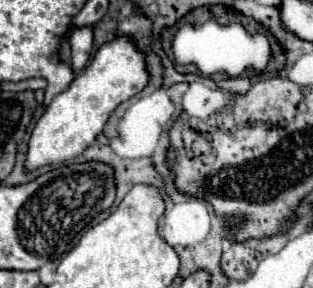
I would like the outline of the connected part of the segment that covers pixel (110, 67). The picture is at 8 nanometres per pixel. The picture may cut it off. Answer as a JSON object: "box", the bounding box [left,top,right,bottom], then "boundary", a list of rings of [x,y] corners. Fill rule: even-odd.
{"box":[26,35,150,169],"boundary":[[[118,35],[104,43],[96,51],[90,65],[82,71],[82,75],[70,83],[68,91],[58,93],[44,115],[38,119],[28,141],[26,167],[36,169],[78,157],[102,133],[114,109],[130,97],[138,95],[148,85],[148,81],[150,73],[146,69],[146,55],[138,49],[132,37]]]}

